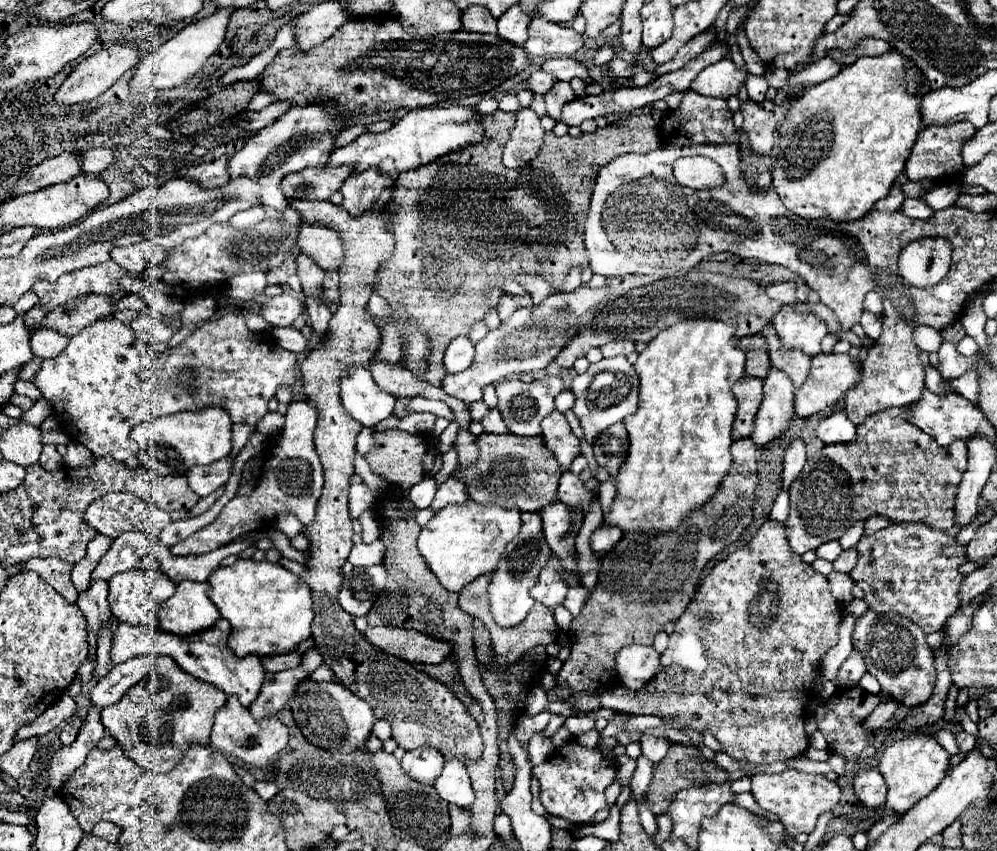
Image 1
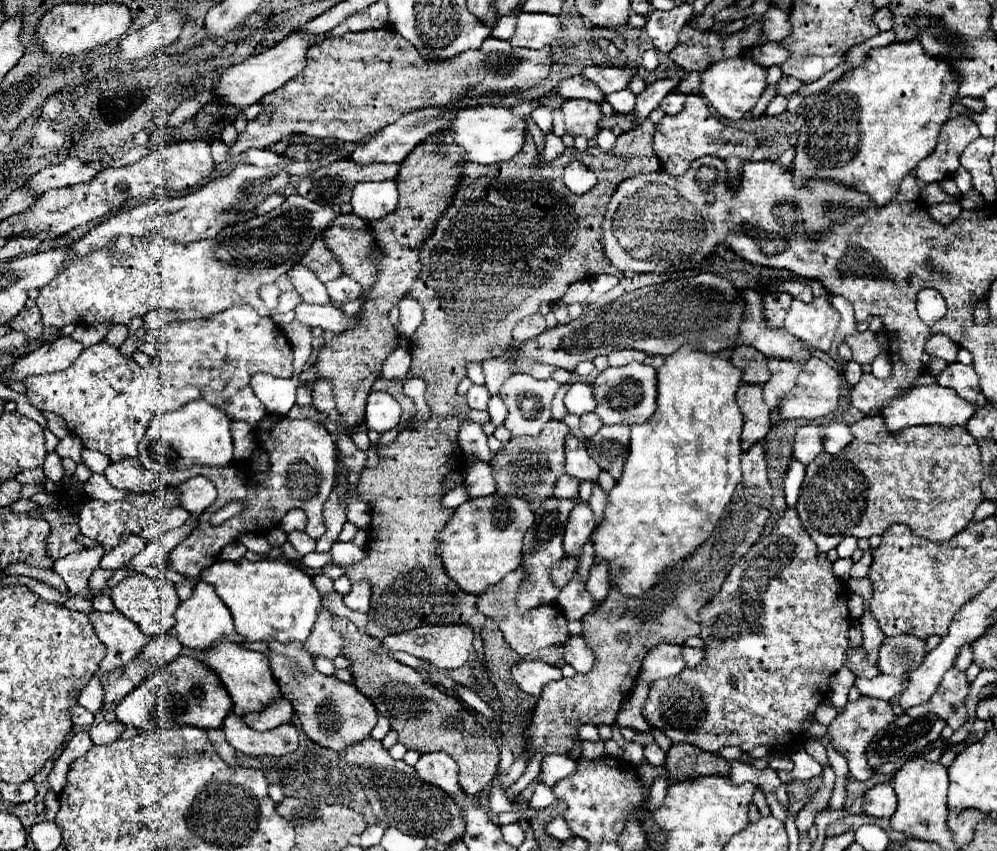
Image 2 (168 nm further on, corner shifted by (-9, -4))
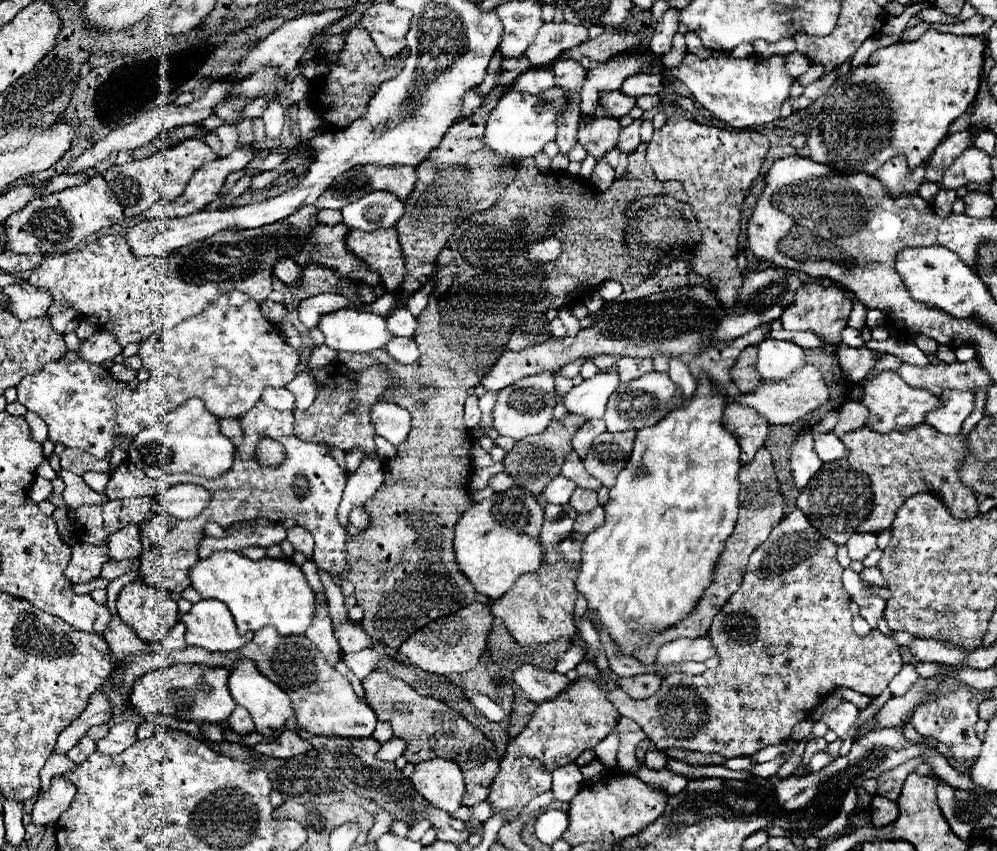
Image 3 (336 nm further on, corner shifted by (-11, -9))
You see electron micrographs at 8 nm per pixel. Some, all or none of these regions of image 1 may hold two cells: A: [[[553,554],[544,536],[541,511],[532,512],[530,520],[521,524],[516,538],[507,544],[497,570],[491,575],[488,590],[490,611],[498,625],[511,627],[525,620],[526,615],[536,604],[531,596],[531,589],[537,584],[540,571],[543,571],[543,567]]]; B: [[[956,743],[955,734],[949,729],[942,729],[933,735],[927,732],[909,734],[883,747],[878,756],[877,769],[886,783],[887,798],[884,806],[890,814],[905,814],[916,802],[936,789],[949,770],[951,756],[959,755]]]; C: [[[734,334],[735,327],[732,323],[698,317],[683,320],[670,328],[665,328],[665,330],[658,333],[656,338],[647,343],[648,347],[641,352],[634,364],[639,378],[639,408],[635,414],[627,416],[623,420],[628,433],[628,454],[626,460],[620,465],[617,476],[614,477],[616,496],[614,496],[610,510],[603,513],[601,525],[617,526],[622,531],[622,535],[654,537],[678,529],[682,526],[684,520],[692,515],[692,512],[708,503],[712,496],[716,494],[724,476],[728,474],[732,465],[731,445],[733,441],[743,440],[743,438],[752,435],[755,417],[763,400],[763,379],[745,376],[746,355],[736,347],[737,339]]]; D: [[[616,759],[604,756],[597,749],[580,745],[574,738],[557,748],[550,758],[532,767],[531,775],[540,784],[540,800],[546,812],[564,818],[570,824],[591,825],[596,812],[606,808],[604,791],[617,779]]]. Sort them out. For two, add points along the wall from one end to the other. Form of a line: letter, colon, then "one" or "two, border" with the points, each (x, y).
A: one
B: two, border (933, 735), (932, 737), (935, 741), (951, 755)
C: two, border (744, 375), (731, 386), (731, 393), (737, 405), (731, 432), (733, 440)
D: one

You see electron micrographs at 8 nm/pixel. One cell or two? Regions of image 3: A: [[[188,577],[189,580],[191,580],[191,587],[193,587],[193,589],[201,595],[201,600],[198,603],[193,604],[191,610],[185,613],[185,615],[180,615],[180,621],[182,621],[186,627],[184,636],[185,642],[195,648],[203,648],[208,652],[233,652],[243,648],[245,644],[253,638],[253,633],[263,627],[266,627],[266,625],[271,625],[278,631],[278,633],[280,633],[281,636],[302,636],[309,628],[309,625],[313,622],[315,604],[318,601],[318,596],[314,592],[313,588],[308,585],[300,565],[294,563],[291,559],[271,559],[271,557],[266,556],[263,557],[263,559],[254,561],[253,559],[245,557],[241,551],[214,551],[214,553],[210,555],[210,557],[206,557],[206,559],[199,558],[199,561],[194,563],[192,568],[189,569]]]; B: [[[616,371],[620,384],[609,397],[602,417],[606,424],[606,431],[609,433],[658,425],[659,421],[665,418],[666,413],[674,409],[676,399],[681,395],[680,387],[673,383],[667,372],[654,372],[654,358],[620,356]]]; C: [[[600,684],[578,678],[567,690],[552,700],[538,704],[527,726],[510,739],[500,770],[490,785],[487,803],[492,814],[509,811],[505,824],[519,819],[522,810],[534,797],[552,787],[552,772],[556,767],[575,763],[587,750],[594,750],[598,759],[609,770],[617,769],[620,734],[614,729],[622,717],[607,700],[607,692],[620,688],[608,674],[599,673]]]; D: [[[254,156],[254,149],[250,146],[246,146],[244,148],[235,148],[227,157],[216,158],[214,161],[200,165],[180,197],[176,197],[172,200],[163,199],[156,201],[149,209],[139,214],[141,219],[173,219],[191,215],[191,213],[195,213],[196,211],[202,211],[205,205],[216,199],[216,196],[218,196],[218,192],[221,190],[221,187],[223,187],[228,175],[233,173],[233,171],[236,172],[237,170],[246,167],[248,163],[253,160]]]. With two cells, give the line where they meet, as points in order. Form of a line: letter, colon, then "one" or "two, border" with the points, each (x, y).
A: two, border (201, 598), (220, 600), (228, 608), (236, 630), (240, 634), (247, 631), (252, 633)
B: two, border (653, 372), (646, 372), (632, 380), (620, 382)
C: two, border (613, 727), (604, 738), (594, 749)
D: one

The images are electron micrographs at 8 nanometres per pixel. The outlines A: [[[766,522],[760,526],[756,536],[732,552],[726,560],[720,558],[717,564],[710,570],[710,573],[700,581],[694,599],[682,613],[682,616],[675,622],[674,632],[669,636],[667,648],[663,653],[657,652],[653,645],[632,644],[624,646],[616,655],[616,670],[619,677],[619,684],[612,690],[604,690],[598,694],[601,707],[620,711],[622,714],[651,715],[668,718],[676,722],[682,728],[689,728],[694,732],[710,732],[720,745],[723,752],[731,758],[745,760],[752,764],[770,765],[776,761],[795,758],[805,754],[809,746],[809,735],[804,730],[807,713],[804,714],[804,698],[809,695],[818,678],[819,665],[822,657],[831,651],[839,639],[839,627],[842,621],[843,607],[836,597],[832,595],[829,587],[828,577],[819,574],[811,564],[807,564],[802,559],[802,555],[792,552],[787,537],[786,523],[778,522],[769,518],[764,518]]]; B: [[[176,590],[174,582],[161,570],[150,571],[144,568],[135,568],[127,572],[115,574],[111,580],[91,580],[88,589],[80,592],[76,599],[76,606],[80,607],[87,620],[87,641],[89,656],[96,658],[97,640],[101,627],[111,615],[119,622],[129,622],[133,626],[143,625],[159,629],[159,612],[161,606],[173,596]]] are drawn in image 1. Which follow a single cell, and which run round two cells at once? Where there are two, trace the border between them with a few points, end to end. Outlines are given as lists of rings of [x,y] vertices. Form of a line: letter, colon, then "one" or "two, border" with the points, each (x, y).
A: two, border (661, 653), (660, 663), (662, 669), (640, 688), (630, 689), (625, 685), (619, 684)
B: two, border (107, 581), (108, 593), (106, 600), (111, 614)

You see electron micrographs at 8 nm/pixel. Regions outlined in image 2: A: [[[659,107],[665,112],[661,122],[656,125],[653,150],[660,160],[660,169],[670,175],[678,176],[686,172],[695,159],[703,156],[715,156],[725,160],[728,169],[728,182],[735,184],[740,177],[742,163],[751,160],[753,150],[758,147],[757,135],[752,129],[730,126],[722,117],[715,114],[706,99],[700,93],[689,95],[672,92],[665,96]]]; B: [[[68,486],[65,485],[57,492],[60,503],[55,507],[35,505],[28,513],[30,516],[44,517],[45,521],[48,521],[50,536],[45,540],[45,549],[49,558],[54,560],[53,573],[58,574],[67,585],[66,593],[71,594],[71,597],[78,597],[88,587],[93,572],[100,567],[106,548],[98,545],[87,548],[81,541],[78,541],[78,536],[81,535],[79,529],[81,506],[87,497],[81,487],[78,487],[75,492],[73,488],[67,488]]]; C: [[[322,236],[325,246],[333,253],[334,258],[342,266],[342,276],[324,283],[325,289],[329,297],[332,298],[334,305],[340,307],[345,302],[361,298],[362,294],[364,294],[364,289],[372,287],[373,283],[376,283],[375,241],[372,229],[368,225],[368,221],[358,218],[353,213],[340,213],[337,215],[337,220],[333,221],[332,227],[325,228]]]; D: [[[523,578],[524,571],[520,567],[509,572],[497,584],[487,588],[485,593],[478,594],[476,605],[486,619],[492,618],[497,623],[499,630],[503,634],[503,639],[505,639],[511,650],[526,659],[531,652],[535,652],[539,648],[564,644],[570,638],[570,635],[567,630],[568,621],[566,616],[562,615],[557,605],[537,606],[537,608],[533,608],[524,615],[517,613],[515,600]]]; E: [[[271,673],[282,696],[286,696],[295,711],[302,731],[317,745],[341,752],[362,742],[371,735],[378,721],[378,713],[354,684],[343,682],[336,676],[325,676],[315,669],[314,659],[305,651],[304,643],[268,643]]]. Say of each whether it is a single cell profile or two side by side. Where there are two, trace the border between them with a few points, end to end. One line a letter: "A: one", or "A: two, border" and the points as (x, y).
A: two, border (686, 95), (684, 105), (680, 111), (665, 115)
B: two, border (85, 548), (80, 548), (54, 560)
C: two, border (343, 275), (351, 276), (363, 289)
D: one
E: one

